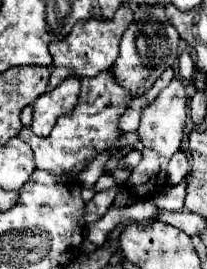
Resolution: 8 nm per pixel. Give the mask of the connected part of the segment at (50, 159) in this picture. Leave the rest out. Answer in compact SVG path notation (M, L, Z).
M110 69L94 77L82 77L80 81L82 81L82 91L78 95L78 103L72 107L70 113L58 117L48 137L34 135L30 127L24 127L18 133L18 139L22 139L32 147L36 167L56 177L66 177L76 165L92 163L100 153L110 153L110 157L118 155L120 149L116 147L116 143L122 139L122 129L118 121L134 101L134 95L116 81Z

